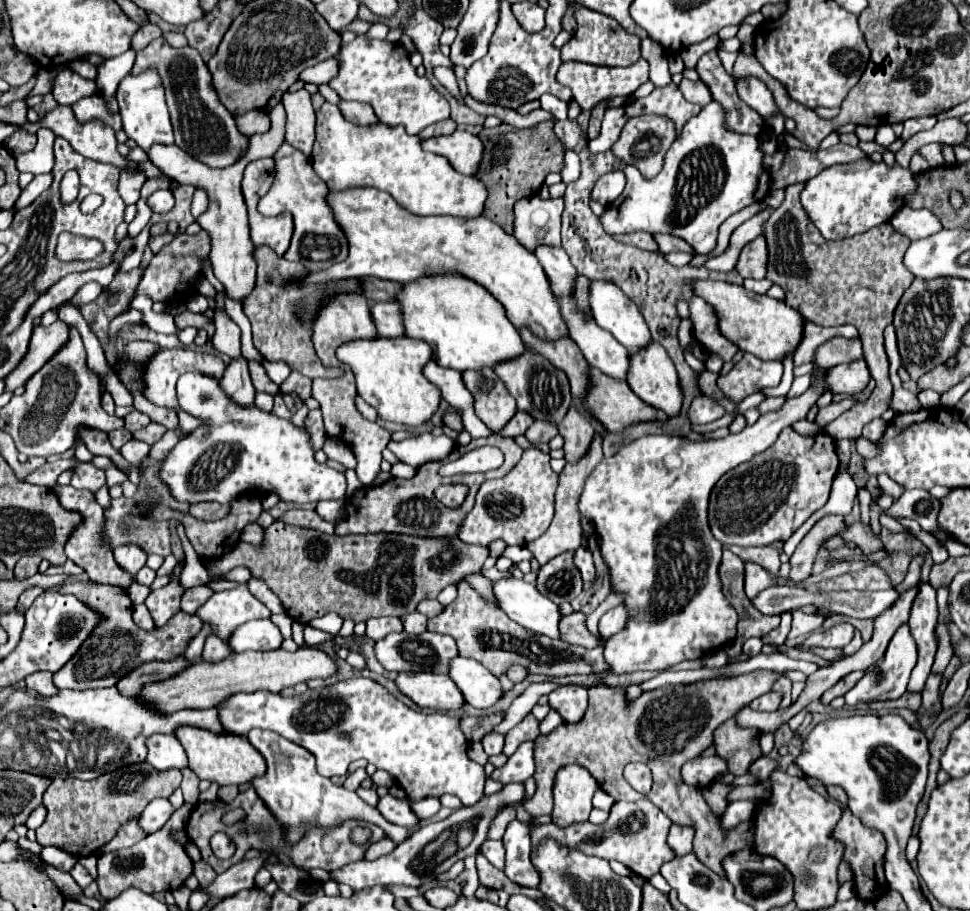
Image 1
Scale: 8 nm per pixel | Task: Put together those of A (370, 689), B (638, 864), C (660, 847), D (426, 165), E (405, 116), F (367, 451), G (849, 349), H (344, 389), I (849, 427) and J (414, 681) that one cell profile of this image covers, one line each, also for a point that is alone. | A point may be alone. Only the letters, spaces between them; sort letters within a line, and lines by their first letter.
A
B C
D
E
F H
G
I
J

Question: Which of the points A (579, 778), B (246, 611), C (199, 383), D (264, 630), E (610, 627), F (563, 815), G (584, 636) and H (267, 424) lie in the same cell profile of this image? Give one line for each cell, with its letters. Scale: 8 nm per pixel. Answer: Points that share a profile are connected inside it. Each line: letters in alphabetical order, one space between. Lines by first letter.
A F
B
C H
D
E
G

